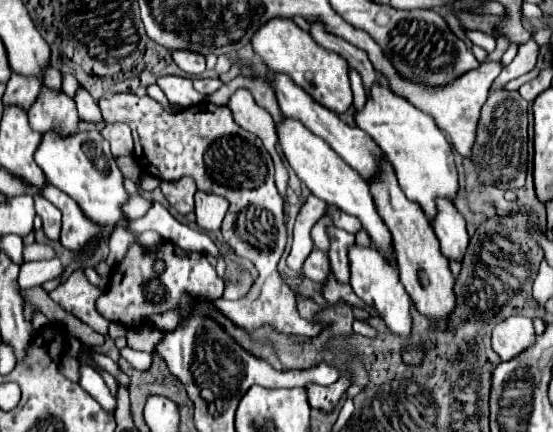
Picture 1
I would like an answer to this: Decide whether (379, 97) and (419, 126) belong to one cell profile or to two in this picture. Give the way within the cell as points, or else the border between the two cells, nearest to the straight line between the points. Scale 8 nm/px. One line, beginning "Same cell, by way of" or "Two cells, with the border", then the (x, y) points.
Same cell, by way of (404, 116)

